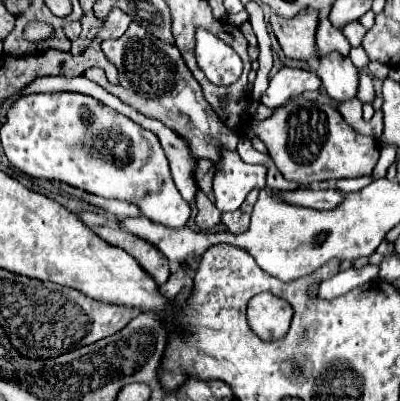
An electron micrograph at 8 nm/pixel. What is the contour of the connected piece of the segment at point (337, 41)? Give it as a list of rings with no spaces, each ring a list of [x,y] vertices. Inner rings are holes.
[[[328,17],[320,19],[318,33],[316,33],[316,47],[318,47],[318,55],[320,57],[324,57],[326,53],[332,53],[332,51],[338,51],[342,55],[350,53],[350,43],[342,35],[342,29],[332,27],[332,23],[328,21]]]

